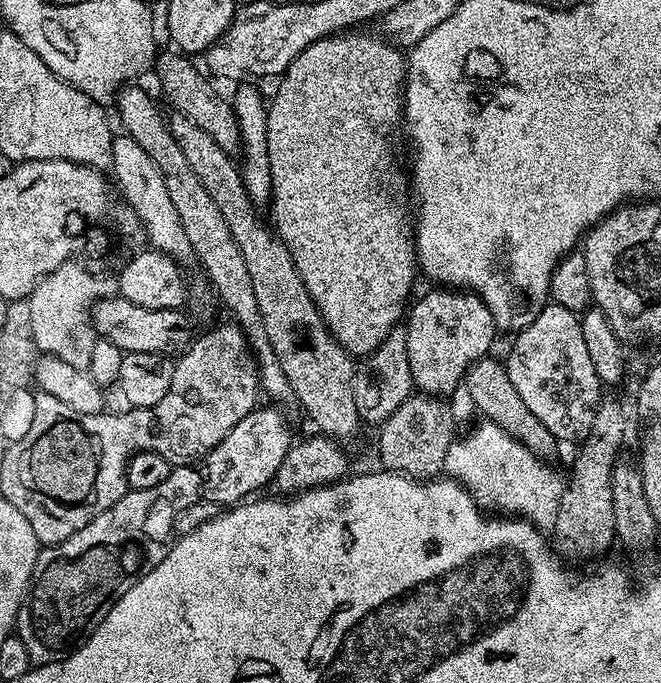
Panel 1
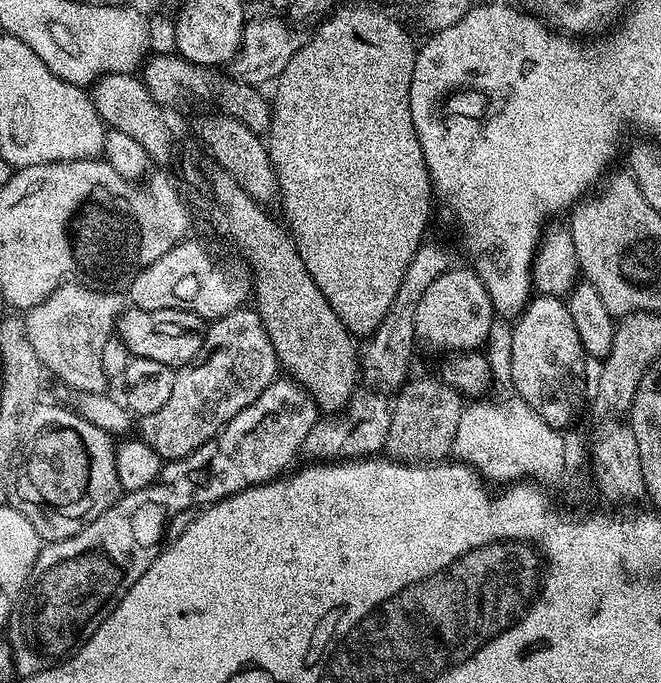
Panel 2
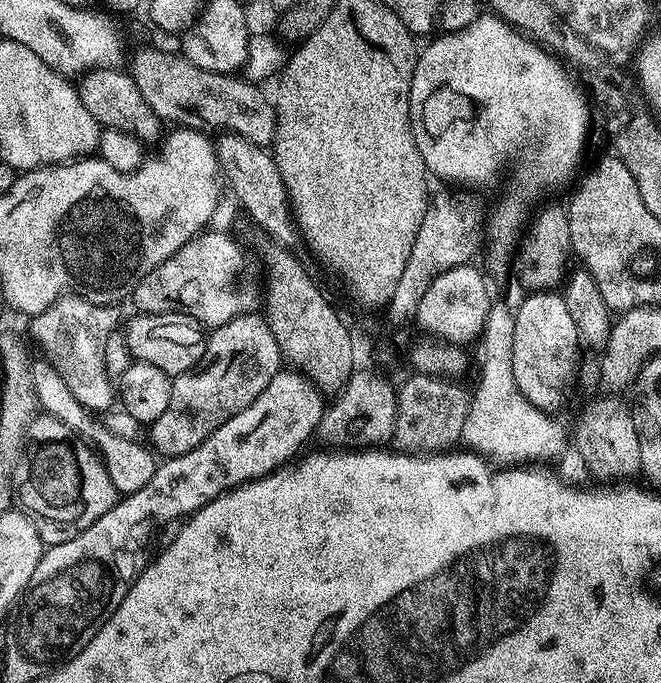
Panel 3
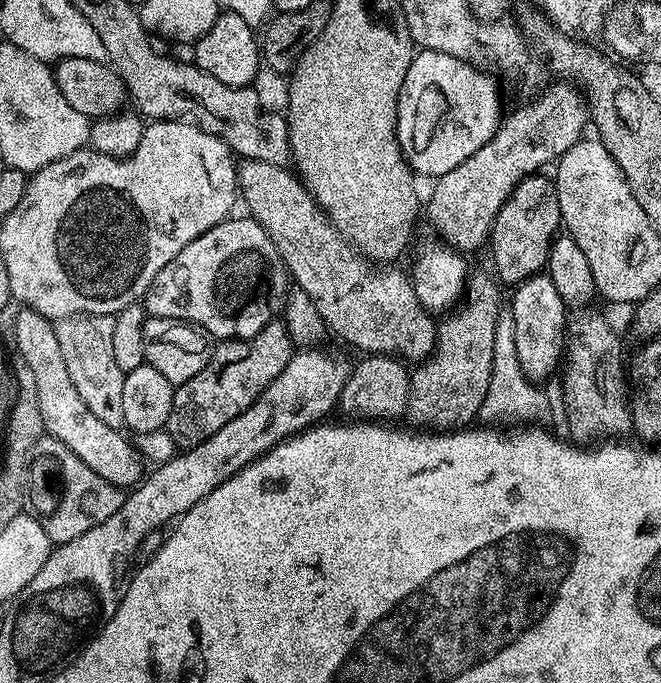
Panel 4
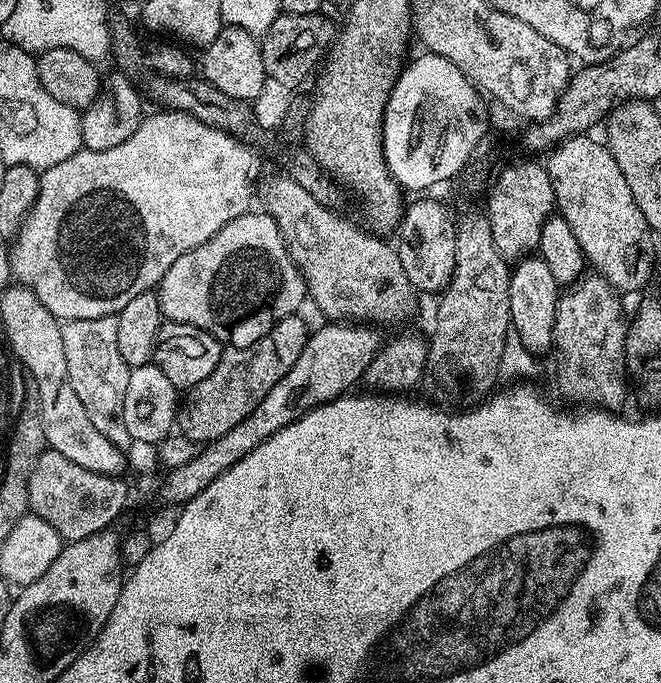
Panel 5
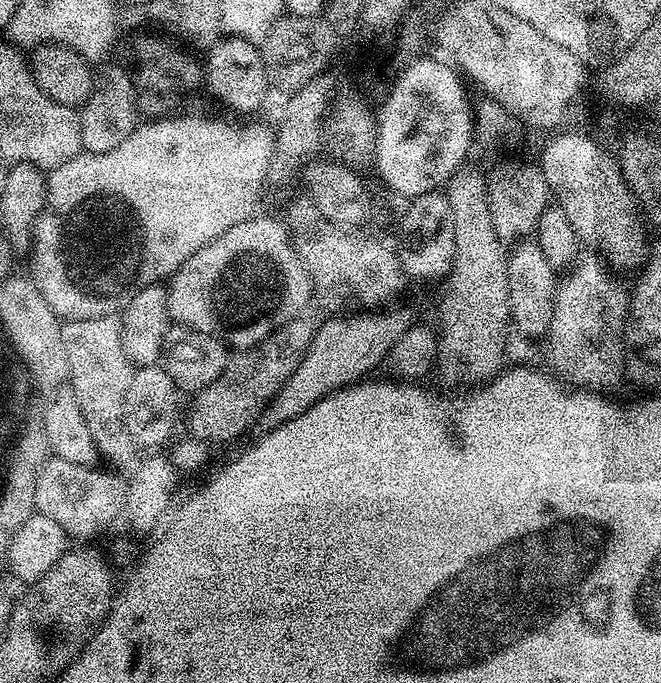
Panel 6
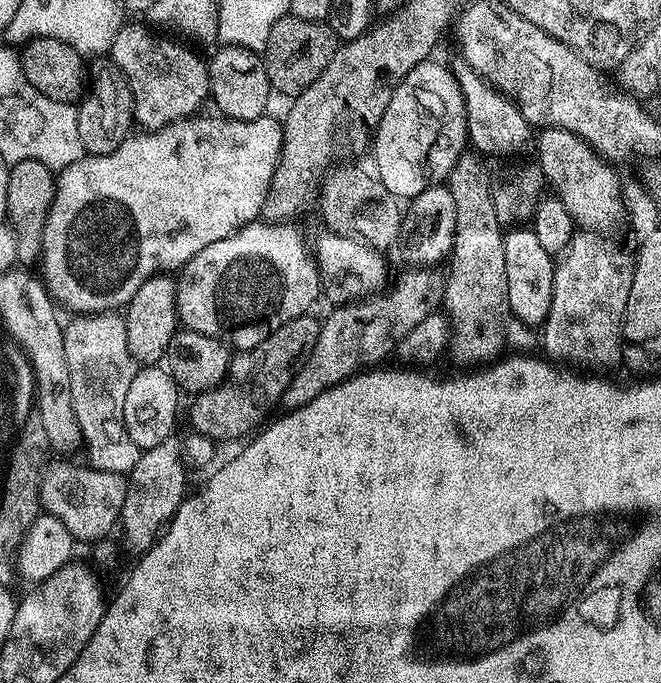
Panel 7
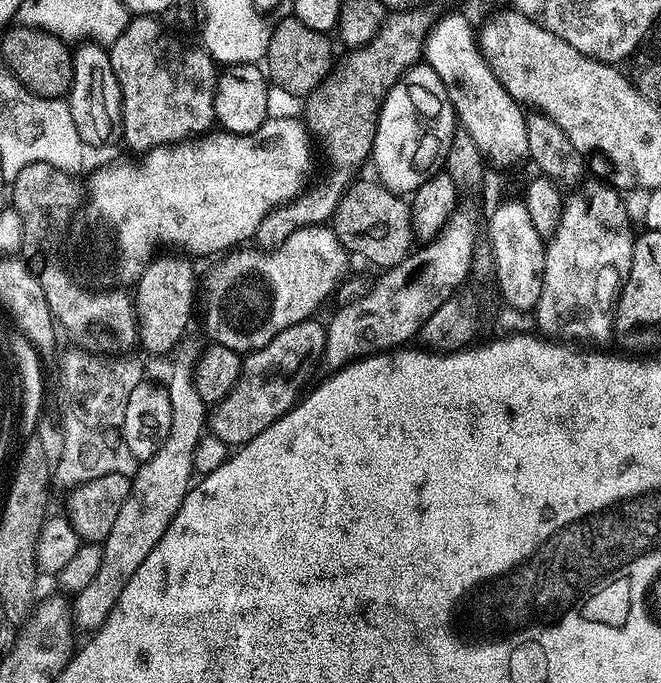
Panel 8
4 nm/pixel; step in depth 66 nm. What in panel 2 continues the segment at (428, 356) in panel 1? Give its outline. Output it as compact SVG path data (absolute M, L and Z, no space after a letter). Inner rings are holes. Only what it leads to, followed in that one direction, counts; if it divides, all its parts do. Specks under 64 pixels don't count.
M453 267L426 286L422 302L414 314L416 335L432 348L441 348L444 354L463 354L479 349L488 339L494 319L492 299L483 282L471 267Z

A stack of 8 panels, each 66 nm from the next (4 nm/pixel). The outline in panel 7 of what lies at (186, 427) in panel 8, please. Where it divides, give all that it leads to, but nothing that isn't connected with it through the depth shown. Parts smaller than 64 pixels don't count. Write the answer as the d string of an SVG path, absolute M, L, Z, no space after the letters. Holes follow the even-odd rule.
M175 435L167 436L158 446L143 449L138 462L127 473L128 493L120 511L118 533L123 551L133 552L133 557L139 558L152 549L186 495L184 487L189 473L181 441L176 439Z

